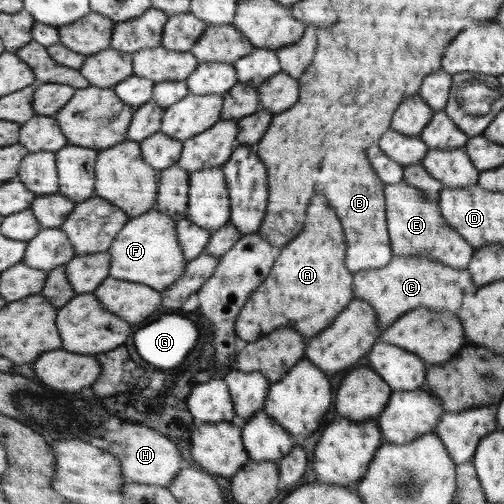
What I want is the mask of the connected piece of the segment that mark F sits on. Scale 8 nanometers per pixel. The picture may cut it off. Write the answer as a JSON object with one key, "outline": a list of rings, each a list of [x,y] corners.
{"outline":[[[156,209],[128,219],[107,250],[112,258],[110,276],[116,280],[146,284],[164,292],[166,287],[180,279],[180,275],[184,275],[184,267],[187,266],[183,246],[178,242],[175,229],[176,222],[166,216],[165,212],[158,212]]]}

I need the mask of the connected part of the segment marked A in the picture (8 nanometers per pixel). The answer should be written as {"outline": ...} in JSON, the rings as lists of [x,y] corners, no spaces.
{"outline":[[[314,196],[312,208],[308,208],[307,212],[307,222],[304,223],[300,236],[296,236],[296,240],[291,241],[292,244],[288,243],[288,248],[282,248],[264,282],[248,296],[246,305],[236,316],[235,333],[248,343],[260,340],[261,336],[271,334],[276,328],[290,328],[300,332],[300,336],[304,338],[314,338],[332,324],[332,320],[350,304],[350,300],[354,300],[352,274],[344,266],[347,240],[342,231],[342,224],[336,216],[336,210],[328,206],[324,196]]]}

